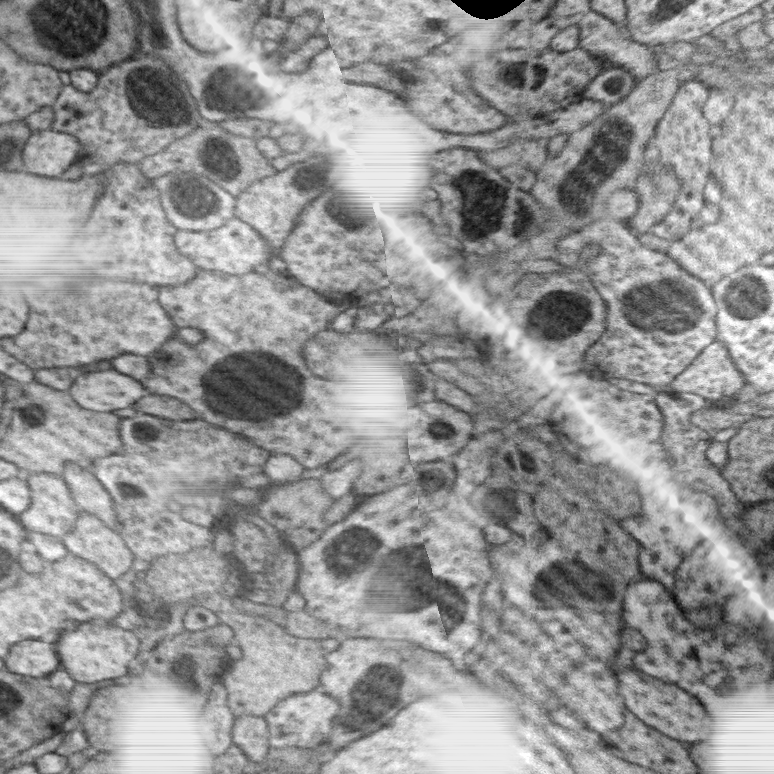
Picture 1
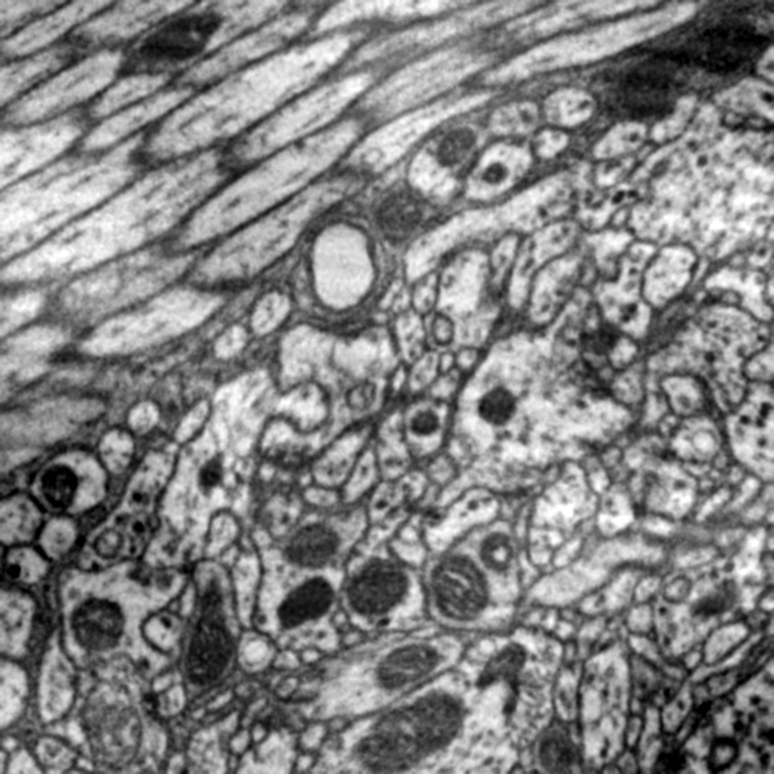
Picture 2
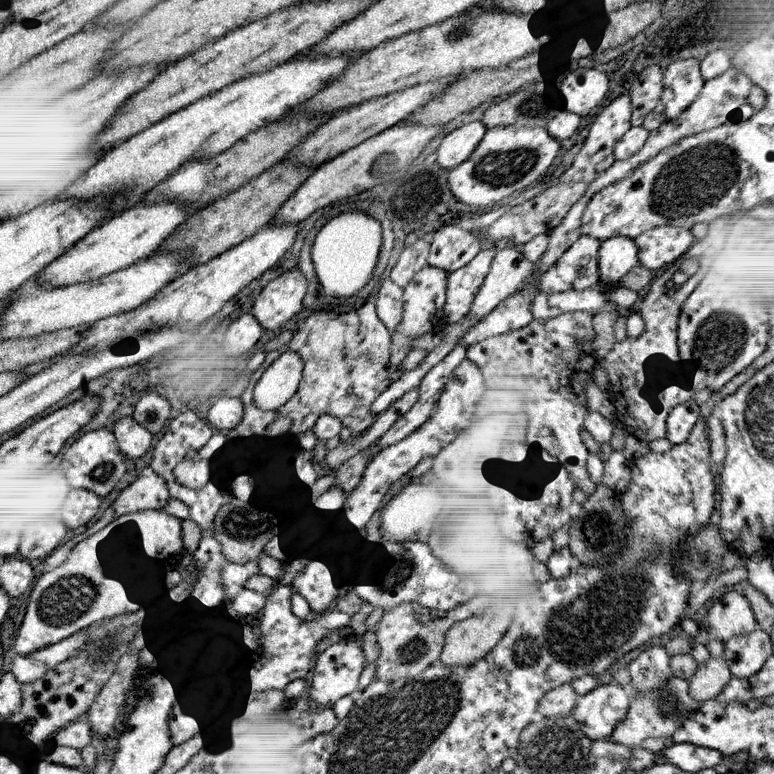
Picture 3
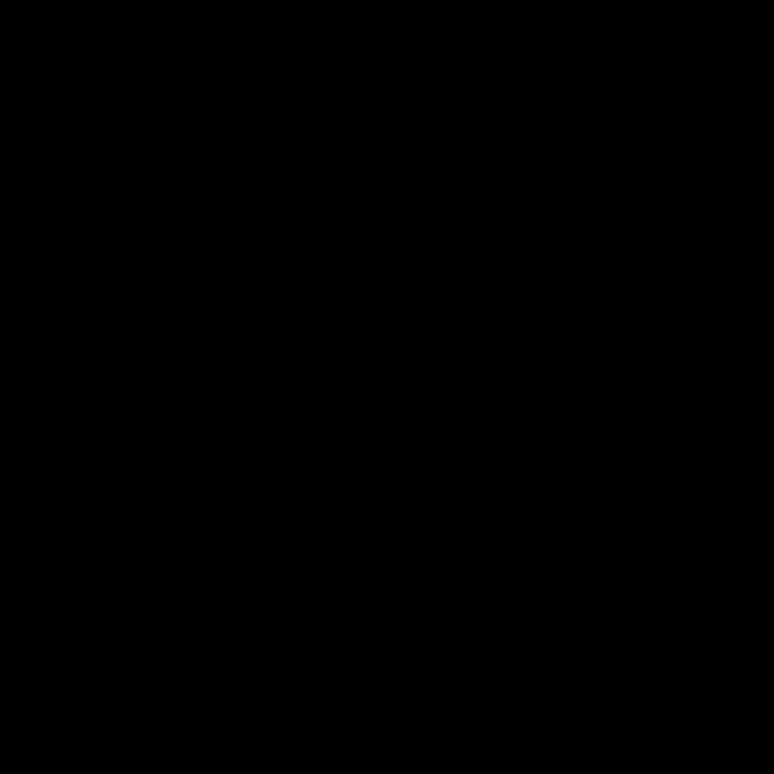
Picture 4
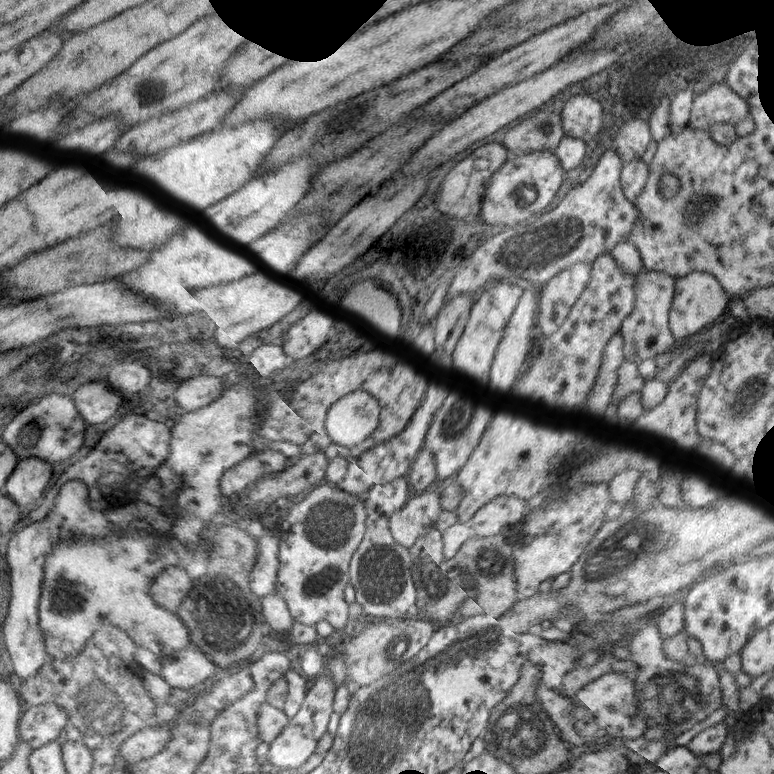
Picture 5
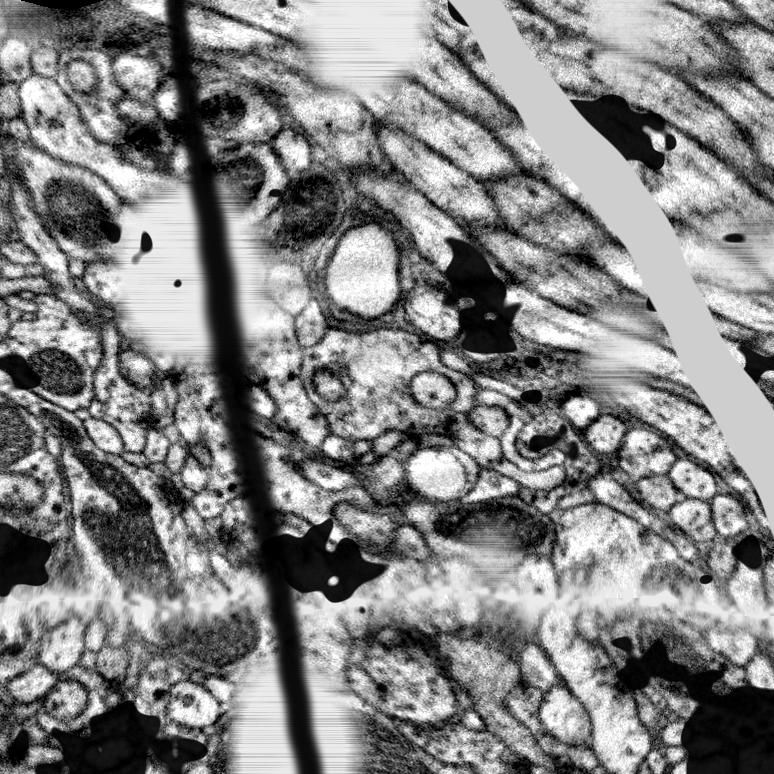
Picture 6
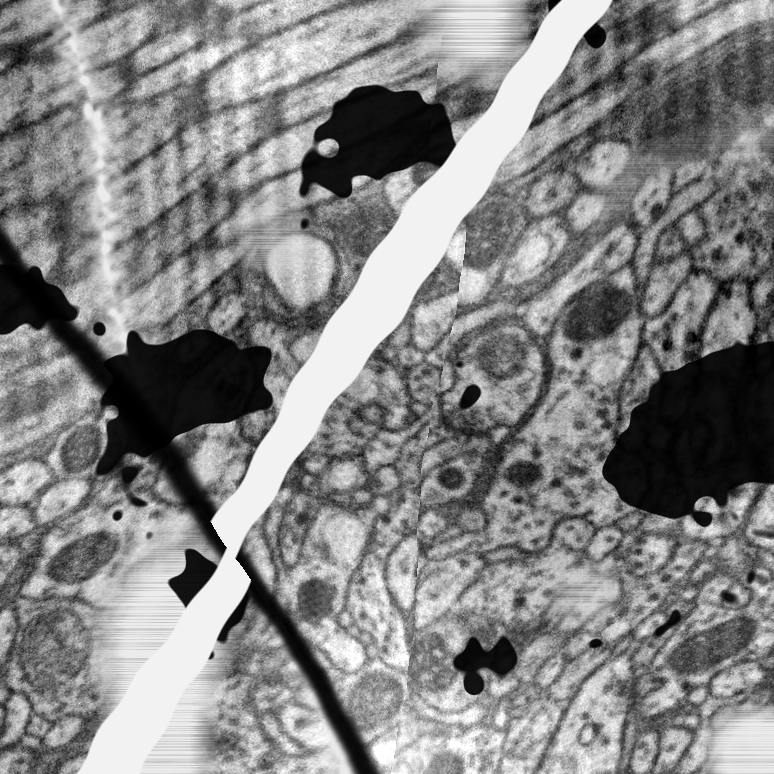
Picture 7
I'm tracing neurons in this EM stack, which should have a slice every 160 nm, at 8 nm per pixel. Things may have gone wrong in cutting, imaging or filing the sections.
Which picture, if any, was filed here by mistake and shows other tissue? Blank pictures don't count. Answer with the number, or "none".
1

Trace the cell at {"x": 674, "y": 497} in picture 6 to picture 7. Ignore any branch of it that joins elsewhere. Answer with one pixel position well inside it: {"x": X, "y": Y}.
{"x": 61, "y": 499}

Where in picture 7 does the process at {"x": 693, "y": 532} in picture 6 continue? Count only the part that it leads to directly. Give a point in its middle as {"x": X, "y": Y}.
{"x": 12, "y": 522}

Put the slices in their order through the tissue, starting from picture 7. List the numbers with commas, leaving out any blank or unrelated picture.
7, 2, 5, 3, 6

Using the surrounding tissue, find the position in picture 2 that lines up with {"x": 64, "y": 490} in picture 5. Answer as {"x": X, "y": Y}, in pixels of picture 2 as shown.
{"x": 98, "y": 536}

